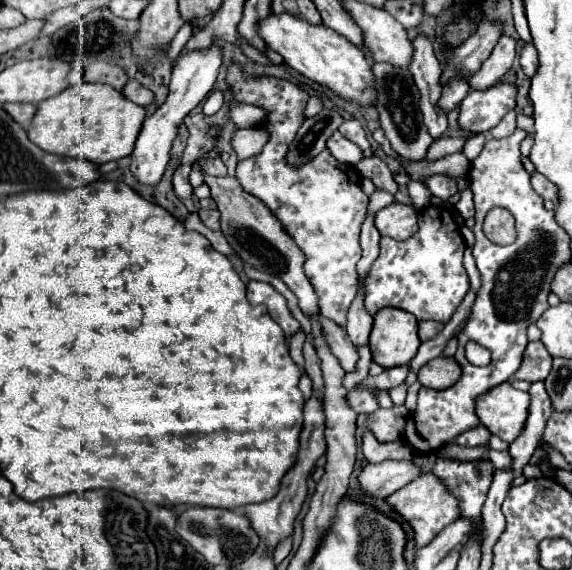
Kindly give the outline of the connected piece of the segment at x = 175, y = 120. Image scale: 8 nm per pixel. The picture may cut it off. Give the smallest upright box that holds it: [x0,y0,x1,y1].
[131,45,221,185]

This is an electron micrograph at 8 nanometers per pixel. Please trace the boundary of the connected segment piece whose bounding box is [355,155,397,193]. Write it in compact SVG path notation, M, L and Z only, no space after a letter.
M371 155L367 159L361 159L355 167L363 177L369 177L377 189L387 189L389 193L397 191L397 183L393 181L393 175L389 171L389 167L385 165L385 161L377 155Z

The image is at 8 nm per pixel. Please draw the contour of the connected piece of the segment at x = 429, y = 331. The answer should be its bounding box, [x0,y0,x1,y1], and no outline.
[419,321,443,341]

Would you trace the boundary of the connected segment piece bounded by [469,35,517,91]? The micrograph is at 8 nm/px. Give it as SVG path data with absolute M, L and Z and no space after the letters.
M503 35L491 51L489 59L481 65L481 69L469 77L469 87L475 91L485 91L493 87L511 69L511 63L515 59L515 45L517 41L513 37Z

